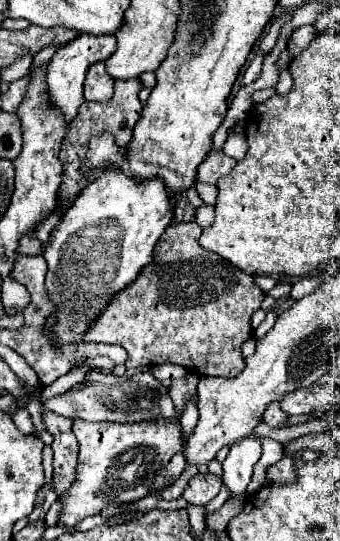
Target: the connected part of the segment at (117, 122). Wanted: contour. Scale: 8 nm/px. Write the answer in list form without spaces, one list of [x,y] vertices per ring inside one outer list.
[[[133,78],[133,80],[115,80],[115,92],[113,98],[107,102],[89,102],[85,100],[79,106],[79,114],[77,120],[73,120],[73,124],[69,124],[69,132],[63,138],[61,150],[59,150],[59,160],[63,164],[63,172],[61,172],[61,186],[59,186],[59,198],[67,200],[67,208],[73,204],[75,196],[83,190],[83,186],[87,186],[89,182],[93,182],[95,178],[99,178],[103,172],[111,170],[111,172],[119,172],[117,164],[105,164],[101,168],[85,168],[85,156],[89,150],[89,140],[101,132],[109,132],[115,138],[115,144],[119,148],[127,148],[127,144],[131,142],[131,130],[137,124],[137,120],[141,118],[141,108],[143,104],[137,98],[137,92],[141,90],[141,80]]]

